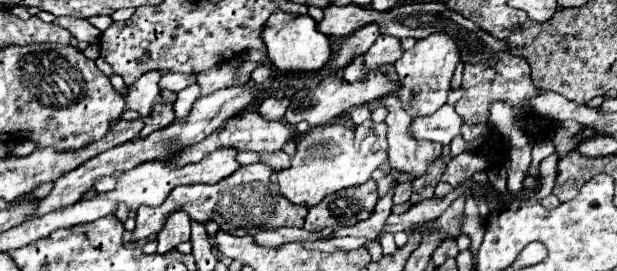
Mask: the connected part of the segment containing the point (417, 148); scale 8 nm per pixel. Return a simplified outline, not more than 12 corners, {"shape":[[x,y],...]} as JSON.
{"shape":[[397,93],[381,103],[389,165],[415,177],[423,175],[441,147],[409,135],[413,117],[401,109]]}

